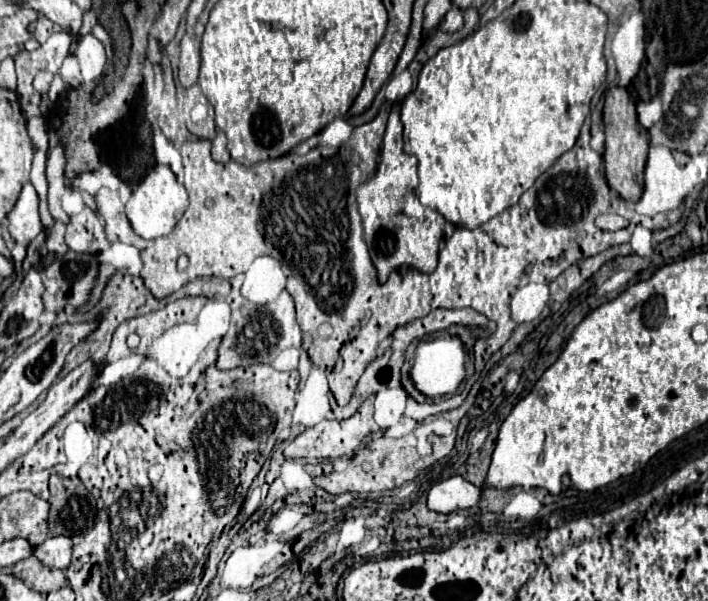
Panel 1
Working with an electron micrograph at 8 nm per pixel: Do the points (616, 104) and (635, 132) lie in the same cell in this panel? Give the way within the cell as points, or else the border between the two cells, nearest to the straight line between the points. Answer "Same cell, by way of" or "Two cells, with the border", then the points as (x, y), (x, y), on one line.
Same cell, by way of (630, 120)

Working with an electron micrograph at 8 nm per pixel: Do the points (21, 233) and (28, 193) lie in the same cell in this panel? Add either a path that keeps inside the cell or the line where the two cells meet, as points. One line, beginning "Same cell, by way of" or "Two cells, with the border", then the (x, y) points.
Same cell, by way of (17, 213)

